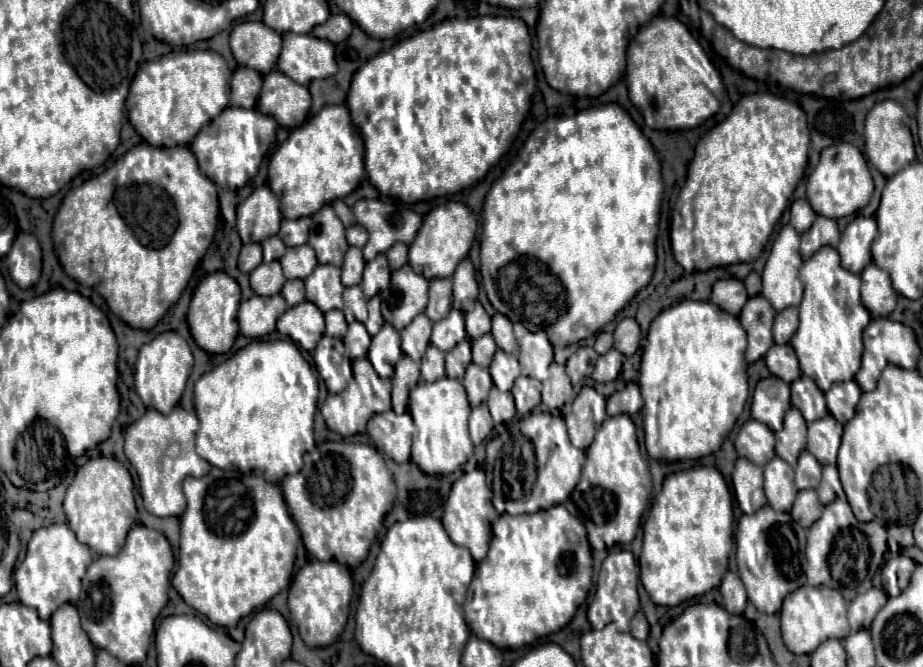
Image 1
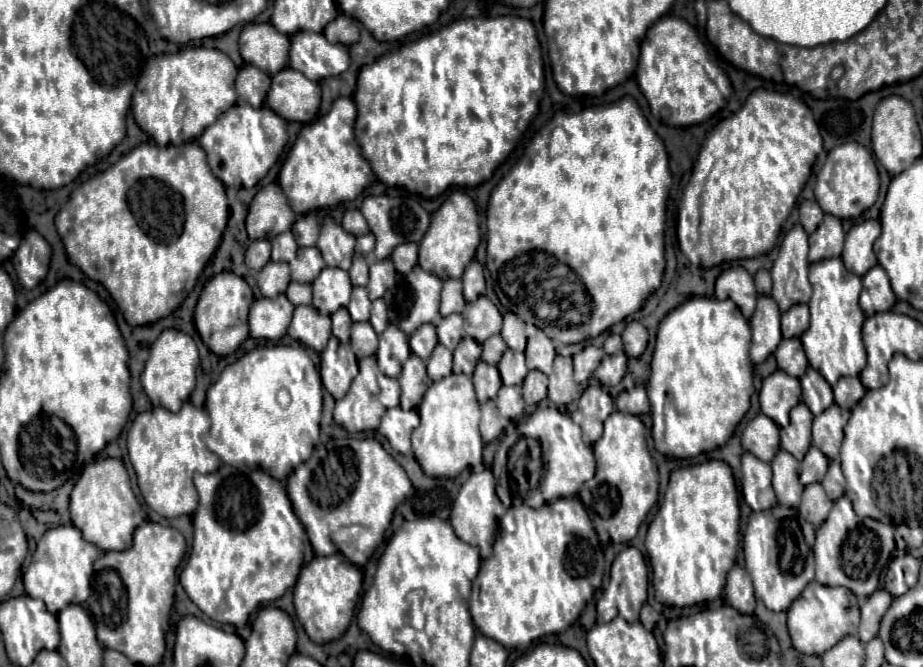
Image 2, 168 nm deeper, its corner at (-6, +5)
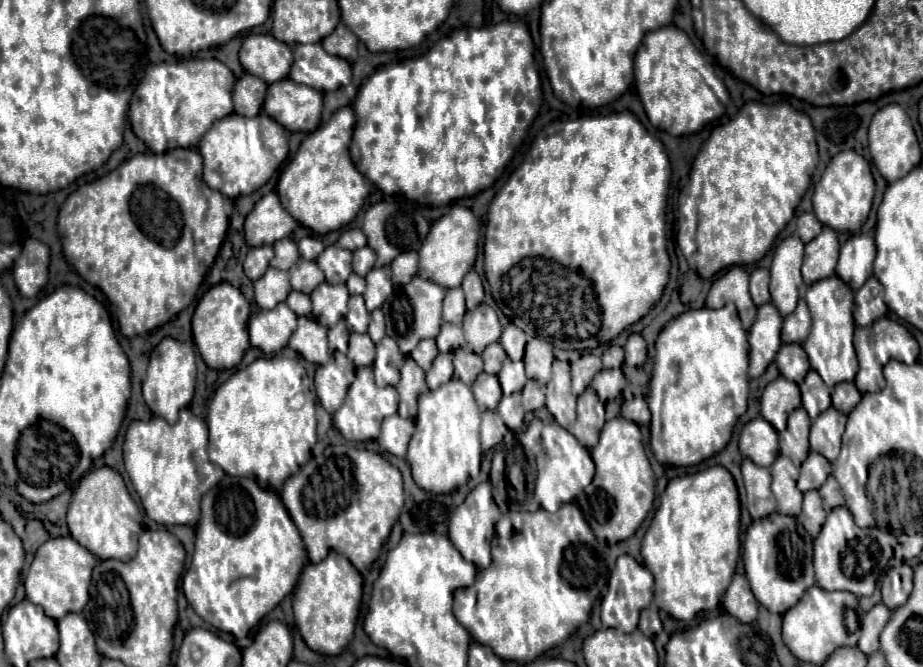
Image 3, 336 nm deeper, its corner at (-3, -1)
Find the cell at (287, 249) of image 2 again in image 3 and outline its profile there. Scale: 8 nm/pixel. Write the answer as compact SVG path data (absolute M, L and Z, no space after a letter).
M292 238L278 240L278 242L274 244L274 254L276 254L276 256L272 258L270 266L280 268L280 270L288 270L288 268L300 258L298 246L296 246L296 242L294 242Z

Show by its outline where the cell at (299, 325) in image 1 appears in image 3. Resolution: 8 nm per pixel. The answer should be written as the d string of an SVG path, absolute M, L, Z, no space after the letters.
M300 316L298 318L298 328L292 332L288 346L302 354L306 362L310 364L328 364L330 354L328 354L328 338L326 338L326 328L320 326L314 318Z

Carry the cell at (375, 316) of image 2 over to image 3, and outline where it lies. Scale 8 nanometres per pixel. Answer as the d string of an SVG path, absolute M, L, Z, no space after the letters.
M380 310L372 312L372 320L368 326L368 336L372 338L374 344L380 344L380 340L384 338L384 314Z

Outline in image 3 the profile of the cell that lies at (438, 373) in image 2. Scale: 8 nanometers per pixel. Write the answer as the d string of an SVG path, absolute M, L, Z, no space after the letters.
M438 354L432 368L426 372L426 382L430 390L436 390L438 386L442 386L444 382L448 382L454 374L454 366L452 366L452 354Z

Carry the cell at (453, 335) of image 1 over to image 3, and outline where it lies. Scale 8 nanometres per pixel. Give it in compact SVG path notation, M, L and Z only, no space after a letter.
M444 322L440 334L436 336L436 344L438 344L440 352L454 352L456 348L462 348L464 346L464 330L460 326Z

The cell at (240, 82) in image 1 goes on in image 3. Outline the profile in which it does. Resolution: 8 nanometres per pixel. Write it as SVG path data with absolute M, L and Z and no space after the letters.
M244 74L236 86L234 86L234 112L242 114L242 116L256 116L262 108L264 96L266 96L266 88L268 84L252 74Z

